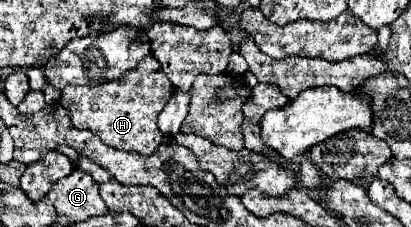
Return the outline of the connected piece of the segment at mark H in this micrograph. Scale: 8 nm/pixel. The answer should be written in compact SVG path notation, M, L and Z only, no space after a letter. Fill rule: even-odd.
M149 54L147 58L143 58L139 62L139 66L135 66L135 70L129 70L127 74L123 74L117 80L103 82L99 86L65 86L61 90L59 106L69 110L69 118L71 118L71 126L73 128L93 130L111 148L135 150L135 152L139 152L143 156L149 156L149 154L153 154L157 150L157 146L163 140L163 134L157 128L157 116L165 108L165 104L169 102L171 94L173 94L173 86L169 82L169 78L161 70L161 64Z

